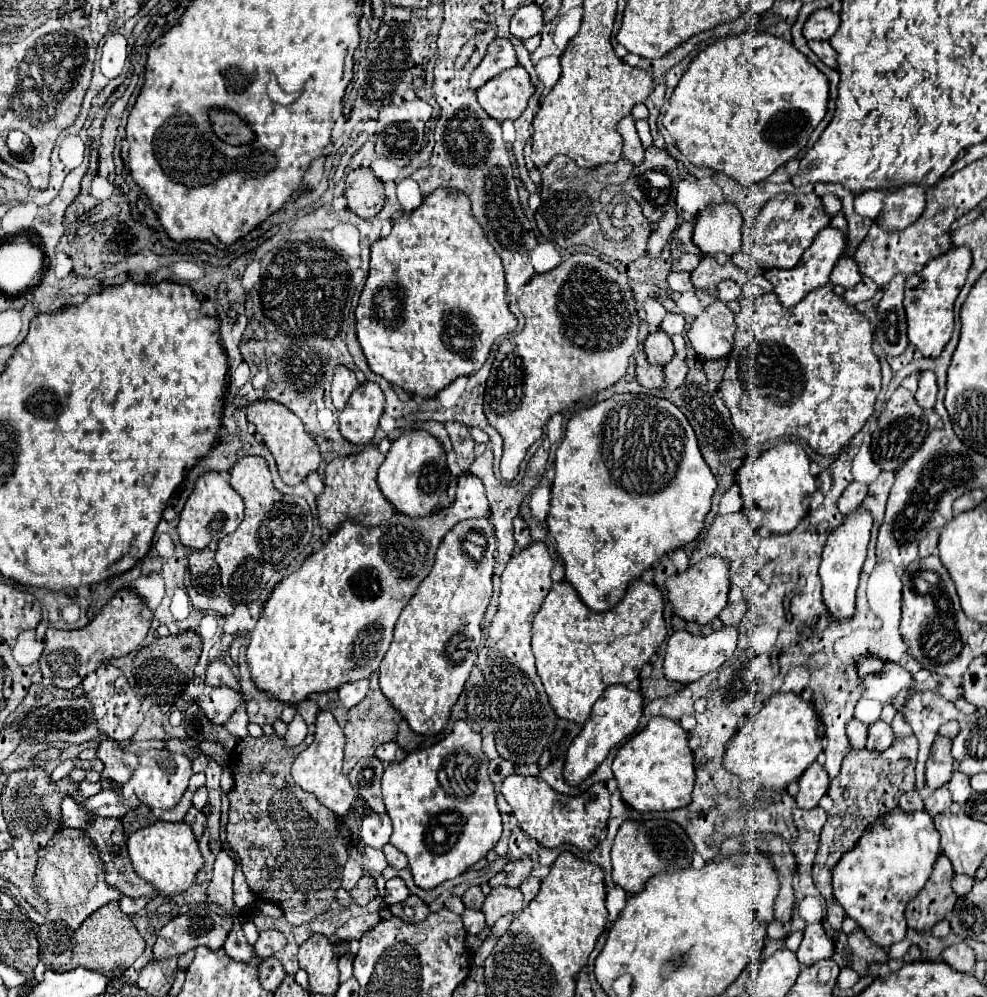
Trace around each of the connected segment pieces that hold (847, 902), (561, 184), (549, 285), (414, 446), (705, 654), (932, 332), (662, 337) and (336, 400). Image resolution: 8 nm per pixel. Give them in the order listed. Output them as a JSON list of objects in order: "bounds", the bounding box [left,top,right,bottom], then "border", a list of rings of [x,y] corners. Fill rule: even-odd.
[{"bounds":[833,808,939,946],"border":[[[901,808],[891,810],[889,814],[875,820],[859,838],[857,846],[849,850],[841,860],[839,866],[833,870],[833,892],[837,902],[843,906],[845,914],[863,928],[863,932],[877,944],[877,946],[891,946],[905,938],[907,924],[905,924],[905,906],[917,896],[917,892],[929,880],[933,866],[939,856],[939,836],[933,828],[933,820],[925,810],[917,812],[903,812]]]},{"bounds":[535,156,653,264],"border":[[[555,156],[543,170],[541,182],[541,206],[535,214],[537,226],[545,238],[561,248],[571,248],[575,244],[587,244],[601,254],[607,254],[623,264],[633,262],[647,250],[647,240],[653,234],[653,224],[643,216],[641,206],[627,194],[619,194],[619,204],[625,204],[625,216],[615,218],[609,214],[607,206],[599,202],[601,190],[609,184],[625,184],[633,164],[625,158],[613,164],[603,164],[595,168],[581,168],[575,160],[567,156]]]},{"bounds":[485,252,639,480],"border":[[[575,252],[557,268],[545,274],[535,274],[531,282],[525,284],[517,306],[525,316],[525,328],[501,342],[485,388],[485,416],[505,442],[499,466],[505,480],[513,480],[517,476],[527,448],[541,438],[541,428],[555,412],[563,412],[571,402],[605,390],[625,376],[629,356],[639,344],[639,320],[627,276],[593,254]]]},{"bounds":[379,430,451,516],"border":[[[407,430],[403,432],[379,466],[379,488],[391,504],[407,516],[425,516],[439,506],[439,496],[447,490],[451,474],[445,462],[445,450],[437,438],[427,430]]]},{"bounds":[663,626,737,684],"border":[[[721,626],[719,630],[713,630],[711,634],[691,634],[687,630],[675,630],[667,642],[665,650],[665,666],[663,672],[669,680],[687,684],[703,678],[709,672],[719,670],[735,652],[737,648],[737,628],[735,626]]]},{"bounds":[905,246,971,358],"border":[[[953,246],[949,252],[933,258],[921,272],[907,278],[905,284],[905,314],[909,342],[925,356],[937,358],[953,332],[953,304],[959,296],[967,272],[971,268],[971,252],[965,246]]]},{"bounds":[643,330,675,366],"border":[[[655,330],[655,332],[651,332],[651,334],[645,338],[643,346],[645,346],[647,360],[649,360],[651,364],[665,366],[665,364],[673,358],[673,354],[675,354],[675,350],[673,350],[673,342],[671,342],[669,334],[663,332],[663,330]]]},{"bounds":[331,366,357,410],"border":[[[337,366],[335,372],[333,372],[333,386],[331,386],[331,398],[333,398],[333,404],[337,410],[341,410],[345,404],[347,404],[347,398],[349,394],[357,388],[357,378],[355,374],[345,368],[345,366]]]}]

